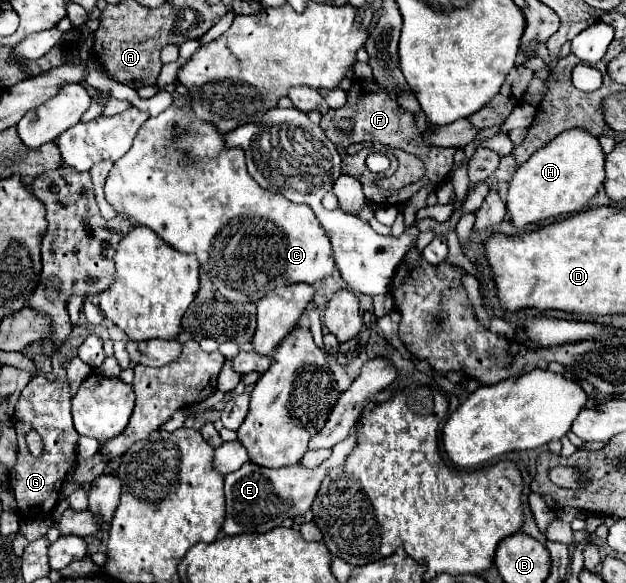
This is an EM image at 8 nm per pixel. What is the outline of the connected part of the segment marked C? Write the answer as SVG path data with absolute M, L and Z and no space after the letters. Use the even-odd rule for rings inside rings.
M179 97L173 101L173 105L163 111L161 115L157 117L149 117L147 123L141 125L135 141L133 141L133 147L129 153L125 153L119 161L113 163L113 169L109 171L109 177L107 177L107 183L105 183L105 197L107 201L121 213L125 213L131 221L131 225L145 225L149 229L153 229L165 243L169 243L171 247L175 247L177 251L181 253L193 253L197 255L201 267L207 271L209 279L213 281L213 285L217 287L217 291L227 299L227 301L233 301L233 303L257 303L269 289L275 287L275 281L283 281L283 287L287 285L295 285L295 283L307 283L307 285L313 285L317 281L323 281L325 277L329 277L333 271L335 271L335 261L333 261L333 253L331 253L331 243L325 235L325 231L321 229L315 213L311 211L309 205L295 205L291 203L289 199L285 199L283 195L277 195L277 193L269 193L265 189L261 189L249 175L247 175L247 167L245 167L245 155L241 149L225 149L225 139L221 133L217 133L217 129L207 123L207 121L201 121L193 115L191 111L191 105L185 105L189 103L189 97Z

